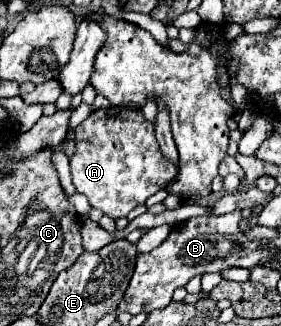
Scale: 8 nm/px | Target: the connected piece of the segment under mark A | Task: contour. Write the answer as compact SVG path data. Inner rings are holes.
M108 107L92 111L74 131L76 151L70 157L72 185L88 197L88 203L112 219L126 217L136 205L146 203L150 195L166 189L178 173L176 165L162 159L154 125L144 119L140 109Z

